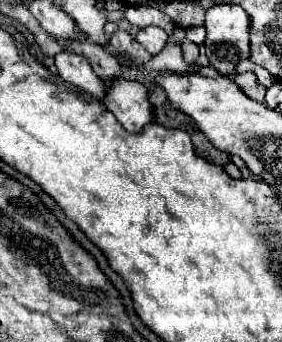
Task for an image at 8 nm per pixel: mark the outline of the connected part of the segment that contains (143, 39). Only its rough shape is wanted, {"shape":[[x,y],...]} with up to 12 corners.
{"shape":[[149,25],[139,29],[135,41],[151,53],[165,47],[167,33]]}

